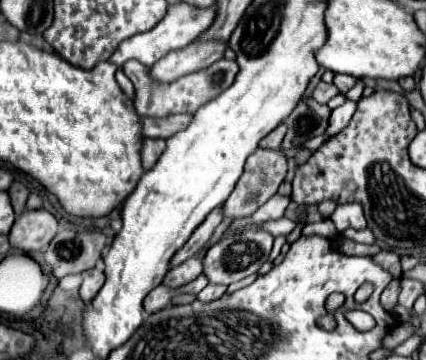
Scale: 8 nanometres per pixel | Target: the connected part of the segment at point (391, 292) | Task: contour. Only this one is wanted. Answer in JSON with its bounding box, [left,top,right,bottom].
[380,278,400,312]

